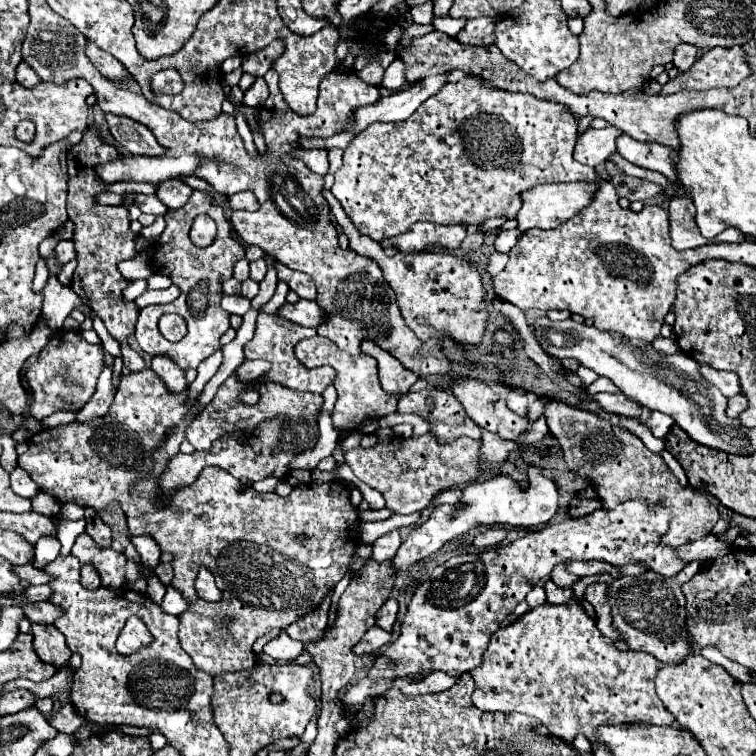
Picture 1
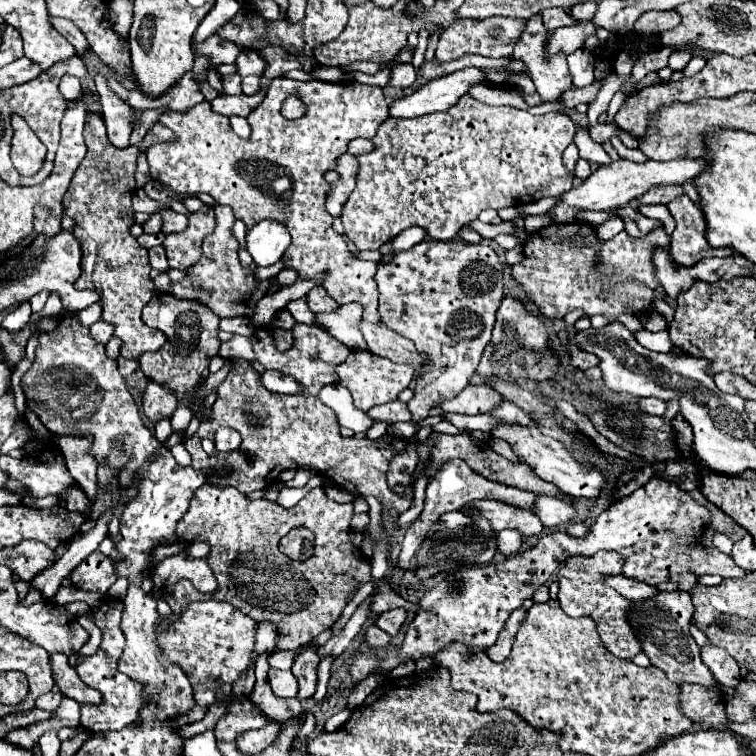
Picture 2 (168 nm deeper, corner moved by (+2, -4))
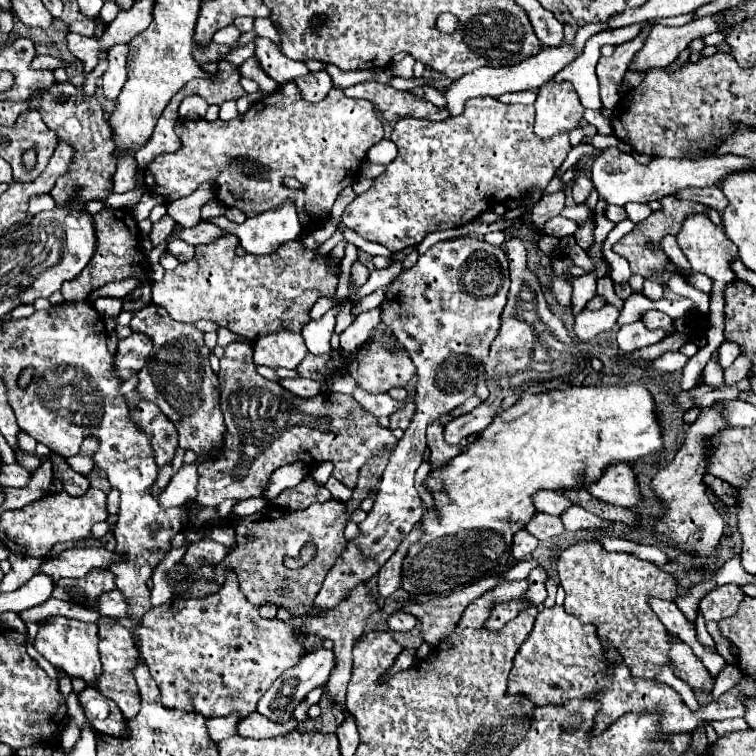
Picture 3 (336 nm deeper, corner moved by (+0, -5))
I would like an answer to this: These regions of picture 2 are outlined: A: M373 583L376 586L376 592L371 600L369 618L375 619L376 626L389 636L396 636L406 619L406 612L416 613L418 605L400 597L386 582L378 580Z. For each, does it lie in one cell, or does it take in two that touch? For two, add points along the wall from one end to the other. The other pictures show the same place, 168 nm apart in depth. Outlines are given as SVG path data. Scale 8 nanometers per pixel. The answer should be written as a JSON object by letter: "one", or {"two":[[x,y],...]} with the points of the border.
{"A":{"two":[[407,610],[402,607],[394,607],[385,610],[374,618]]}}

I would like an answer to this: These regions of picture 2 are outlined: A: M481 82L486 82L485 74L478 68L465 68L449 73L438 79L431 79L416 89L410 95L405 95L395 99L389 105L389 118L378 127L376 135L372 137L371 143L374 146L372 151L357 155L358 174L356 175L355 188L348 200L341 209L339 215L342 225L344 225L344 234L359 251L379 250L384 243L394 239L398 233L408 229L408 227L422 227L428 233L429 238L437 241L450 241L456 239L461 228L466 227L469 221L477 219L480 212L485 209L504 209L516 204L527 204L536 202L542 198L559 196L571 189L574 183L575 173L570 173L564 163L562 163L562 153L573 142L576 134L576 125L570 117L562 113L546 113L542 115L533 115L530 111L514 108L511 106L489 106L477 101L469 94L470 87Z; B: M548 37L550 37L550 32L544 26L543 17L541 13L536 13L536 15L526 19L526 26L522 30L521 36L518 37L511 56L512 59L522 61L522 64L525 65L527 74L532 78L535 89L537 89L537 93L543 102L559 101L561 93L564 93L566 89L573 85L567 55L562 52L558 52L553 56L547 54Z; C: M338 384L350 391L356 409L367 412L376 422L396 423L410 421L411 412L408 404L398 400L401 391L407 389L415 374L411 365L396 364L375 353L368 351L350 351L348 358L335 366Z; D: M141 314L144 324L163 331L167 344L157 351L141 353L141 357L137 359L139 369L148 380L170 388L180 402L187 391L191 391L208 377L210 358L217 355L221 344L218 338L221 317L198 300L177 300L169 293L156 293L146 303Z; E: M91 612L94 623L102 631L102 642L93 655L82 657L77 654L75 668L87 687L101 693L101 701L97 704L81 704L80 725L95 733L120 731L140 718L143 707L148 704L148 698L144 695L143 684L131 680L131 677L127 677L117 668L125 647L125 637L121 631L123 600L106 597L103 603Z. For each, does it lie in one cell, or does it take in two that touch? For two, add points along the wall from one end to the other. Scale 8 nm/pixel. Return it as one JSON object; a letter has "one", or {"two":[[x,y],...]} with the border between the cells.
{"A":{"two":[[468,93],[465,92],[443,111],[431,112],[412,118],[389,117]]},"B":"one","C":{"two":[[397,400],[377,404],[366,411]]},"D":"one","E":"one"}

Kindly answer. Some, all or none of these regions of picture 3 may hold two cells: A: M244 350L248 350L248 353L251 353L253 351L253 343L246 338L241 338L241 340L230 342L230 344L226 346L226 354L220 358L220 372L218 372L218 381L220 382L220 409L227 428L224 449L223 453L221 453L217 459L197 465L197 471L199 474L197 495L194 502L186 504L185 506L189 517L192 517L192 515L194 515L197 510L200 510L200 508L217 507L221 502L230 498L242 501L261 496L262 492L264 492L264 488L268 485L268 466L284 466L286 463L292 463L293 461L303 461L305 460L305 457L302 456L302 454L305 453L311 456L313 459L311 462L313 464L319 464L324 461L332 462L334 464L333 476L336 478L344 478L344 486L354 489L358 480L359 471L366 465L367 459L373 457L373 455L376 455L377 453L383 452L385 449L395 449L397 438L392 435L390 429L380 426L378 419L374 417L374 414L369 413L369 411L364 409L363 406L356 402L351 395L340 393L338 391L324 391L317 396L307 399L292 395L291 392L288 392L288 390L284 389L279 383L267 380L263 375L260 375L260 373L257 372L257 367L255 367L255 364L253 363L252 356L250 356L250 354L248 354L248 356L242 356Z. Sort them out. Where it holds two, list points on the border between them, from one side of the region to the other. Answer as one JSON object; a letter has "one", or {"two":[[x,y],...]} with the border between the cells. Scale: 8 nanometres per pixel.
{"A":"one"}

